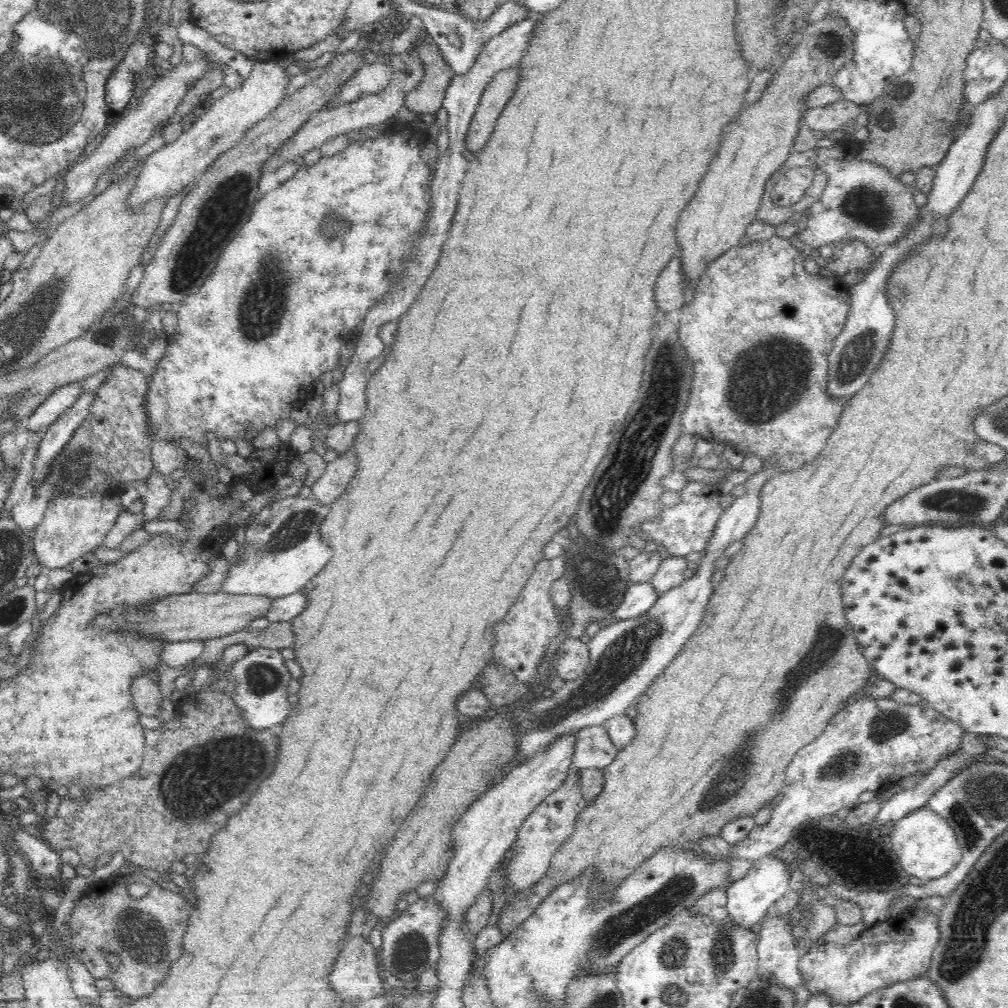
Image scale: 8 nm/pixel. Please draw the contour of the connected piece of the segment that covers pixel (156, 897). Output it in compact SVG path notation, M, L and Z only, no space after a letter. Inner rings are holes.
M142 873L113 874L108 879L89 887L68 918L72 953L89 970L96 982L110 979L120 992L128 994L132 1000L144 998L148 992L156 990L156 984L164 980L164 976L168 974L168 966L174 960L178 960L184 952L182 936L186 932L186 924L190 920L194 906L176 892L176 888L170 885L162 886ZM135 882L147 885L150 891L141 898L132 898L128 893L128 886Z

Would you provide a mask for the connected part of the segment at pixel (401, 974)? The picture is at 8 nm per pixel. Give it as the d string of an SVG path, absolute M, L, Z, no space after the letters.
M432 896L427 901L419 898L403 912L389 919L381 931L381 964L385 974L406 980L405 984L412 984L422 972L437 964L440 958L439 936L446 919L447 914Z

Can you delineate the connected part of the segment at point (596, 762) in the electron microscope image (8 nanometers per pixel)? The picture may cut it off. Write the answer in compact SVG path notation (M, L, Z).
M606 725L581 728L575 737L572 766L576 769L604 770L618 754Z

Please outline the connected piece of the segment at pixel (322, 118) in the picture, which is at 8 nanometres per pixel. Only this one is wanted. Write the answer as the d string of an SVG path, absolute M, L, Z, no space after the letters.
M404 51L394 55L391 53L391 55L390 70L392 70L392 80L390 80L388 88L384 88L380 94L368 94L354 100L354 102L340 104L340 106L336 106L332 110L322 110L316 112L314 116L310 116L301 126L302 128L276 150L272 160L268 159L261 166L261 174L270 172L274 160L278 160L280 164L292 161L299 162L306 152L322 146L324 142L328 142L330 139L346 136L347 133L354 130L366 130L374 124L388 123L389 118L397 116L398 111L405 104L405 96L422 80L421 76L425 73L425 68L423 63L411 51Z

